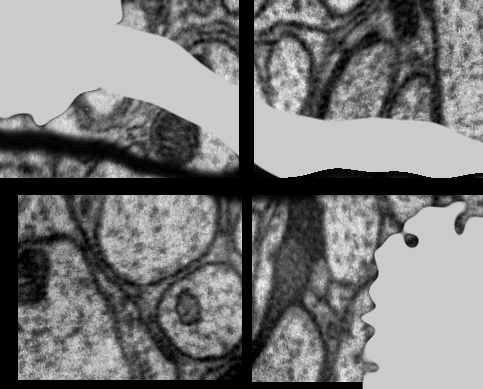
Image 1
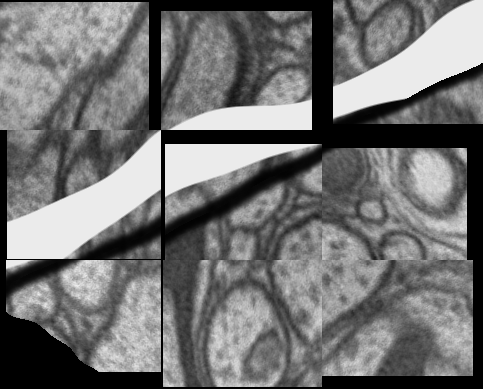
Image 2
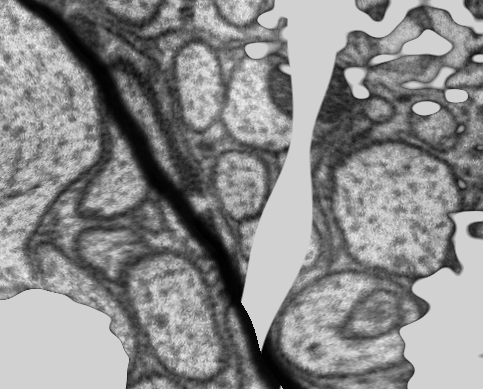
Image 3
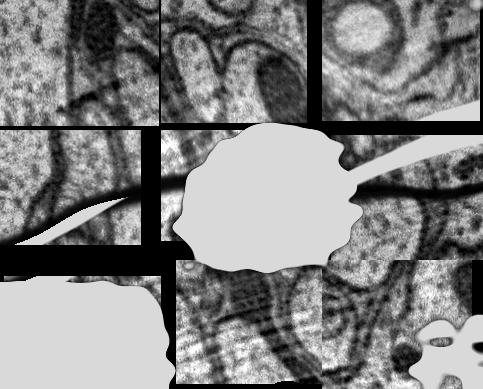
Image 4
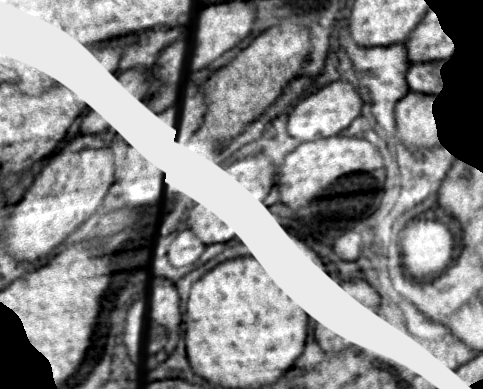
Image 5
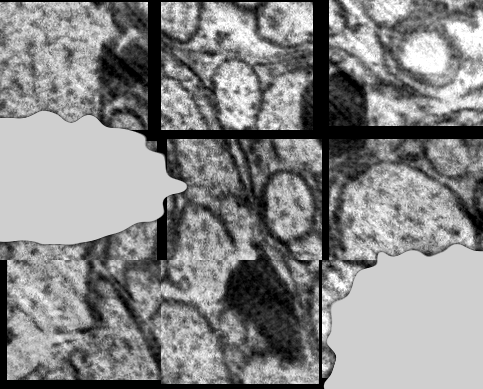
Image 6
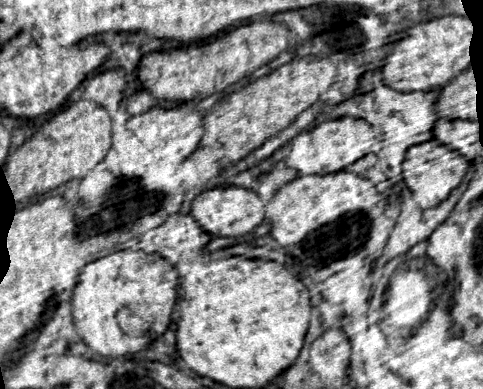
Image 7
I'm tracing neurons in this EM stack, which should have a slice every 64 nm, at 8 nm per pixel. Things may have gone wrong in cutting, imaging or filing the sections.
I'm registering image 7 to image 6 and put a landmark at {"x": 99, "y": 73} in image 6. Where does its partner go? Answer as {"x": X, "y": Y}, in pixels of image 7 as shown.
{"x": 330, "y": 0}

